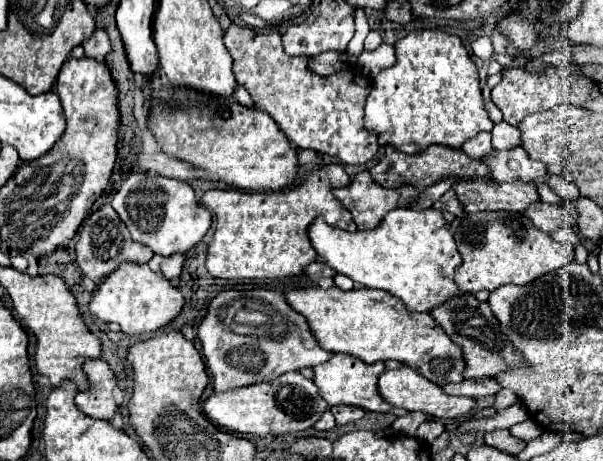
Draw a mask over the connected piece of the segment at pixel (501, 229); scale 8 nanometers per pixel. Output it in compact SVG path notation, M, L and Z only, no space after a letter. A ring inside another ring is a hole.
M476 212L460 218L454 232L462 264L456 268L454 282L462 292L476 294L476 288L496 290L504 284L528 284L542 274L566 266L574 258L570 244L552 240L546 232L538 230L526 216L518 212ZM474 288L474 290L468 290Z

